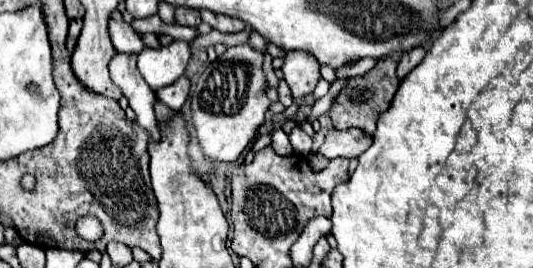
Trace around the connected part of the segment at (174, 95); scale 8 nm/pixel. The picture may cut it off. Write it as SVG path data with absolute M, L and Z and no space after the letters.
M182 76L182 78L180 78L178 82L174 82L172 86L160 90L160 94L156 94L156 96L158 96L158 100L160 100L162 104L166 104L168 108L172 108L172 110L176 112L176 110L180 110L182 104L186 102L188 90L190 90L190 80L188 80L186 76Z

